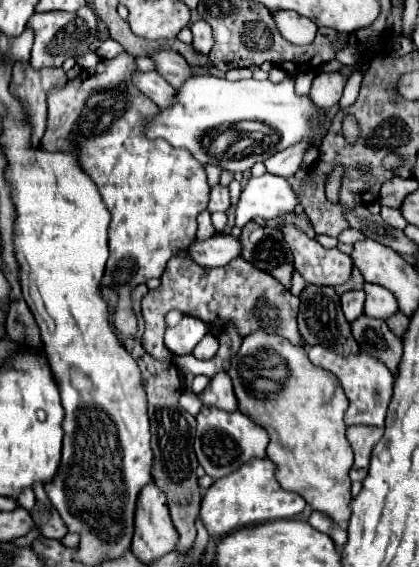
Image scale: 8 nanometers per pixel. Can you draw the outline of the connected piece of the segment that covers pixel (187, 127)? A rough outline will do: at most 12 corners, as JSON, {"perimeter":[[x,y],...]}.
{"perimeter":[[193,75],[145,121],[199,163],[209,129],[261,121],[281,151],[311,135],[317,107],[257,79]]}

